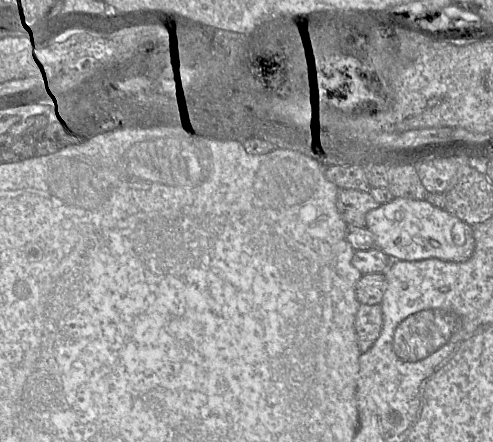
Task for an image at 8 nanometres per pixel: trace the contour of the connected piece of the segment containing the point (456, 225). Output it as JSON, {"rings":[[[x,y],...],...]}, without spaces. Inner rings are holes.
{"rings":[[[395,197],[391,202],[380,204],[366,214],[366,227],[374,236],[375,247],[391,261],[434,258],[461,262],[474,252],[473,227],[427,200]]]}

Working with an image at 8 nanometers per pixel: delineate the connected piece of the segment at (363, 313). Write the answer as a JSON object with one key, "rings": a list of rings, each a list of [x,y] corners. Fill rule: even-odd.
{"rings":[[[360,304],[355,327],[358,340],[358,348],[361,353],[366,352],[379,337],[383,324],[383,311],[381,304]]]}

